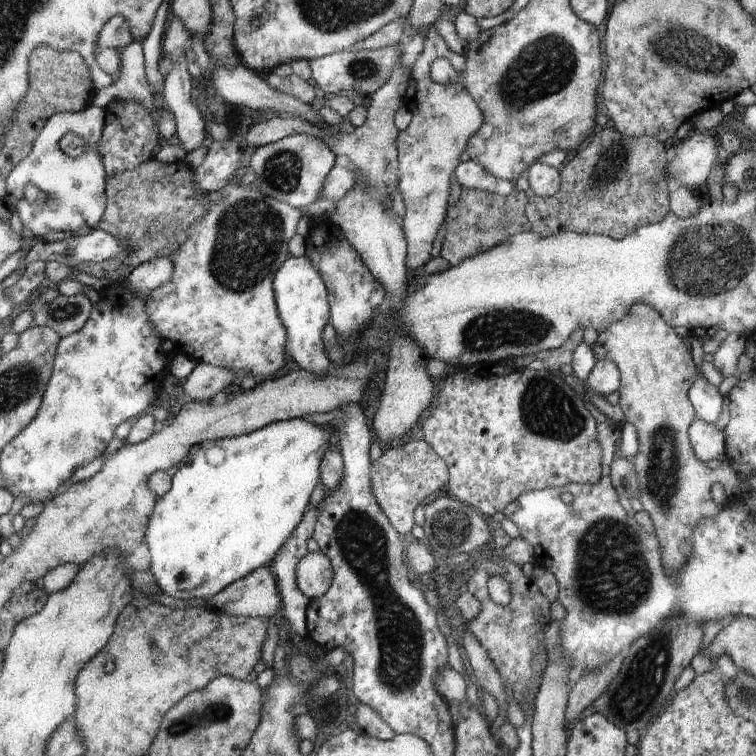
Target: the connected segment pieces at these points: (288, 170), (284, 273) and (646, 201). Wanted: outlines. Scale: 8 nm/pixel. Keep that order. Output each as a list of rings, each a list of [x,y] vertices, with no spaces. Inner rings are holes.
[[[298,133],[258,147],[250,158],[249,170],[253,170],[256,175],[253,187],[266,196],[274,197],[299,209],[323,198],[321,190],[326,176],[338,161],[340,159],[322,139],[306,133]]]
[[[289,256],[276,272],[273,289],[277,313],[286,329],[285,351],[295,360],[294,367],[325,375],[332,362],[323,346],[322,330],[331,314],[322,277],[308,257]]]
[[[607,125],[603,128],[598,128],[594,134],[592,134],[590,140],[586,144],[582,143],[579,150],[571,154],[569,159],[564,162],[564,166],[561,168],[561,183],[558,192],[555,192],[551,197],[539,197],[538,195],[531,196],[527,199],[527,203],[524,207],[524,212],[528,222],[531,224],[531,230],[538,233],[540,237],[549,237],[558,234],[560,231],[564,232],[575,232],[590,234],[594,233],[597,235],[604,235],[615,238],[616,240],[624,238],[626,235],[631,235],[635,230],[638,230],[641,226],[651,225],[663,221],[667,215],[671,212],[669,209],[669,198],[668,194],[675,186],[664,177],[663,169],[667,166],[667,160],[669,156],[669,146],[656,140],[651,136],[641,137],[627,137],[626,135],[620,134],[613,126]]]

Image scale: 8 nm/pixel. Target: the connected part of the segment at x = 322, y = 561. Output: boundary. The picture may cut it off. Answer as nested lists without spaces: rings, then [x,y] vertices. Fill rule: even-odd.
[[[309,552],[298,561],[295,568],[298,588],[308,600],[316,600],[326,594],[333,581],[333,568],[322,552]]]

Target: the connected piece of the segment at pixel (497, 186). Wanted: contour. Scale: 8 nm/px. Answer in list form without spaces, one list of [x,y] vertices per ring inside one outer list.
[[[476,161],[461,162],[455,170],[456,180],[461,187],[473,191],[488,191],[508,197],[516,194],[514,190],[516,182],[499,179],[486,172]]]

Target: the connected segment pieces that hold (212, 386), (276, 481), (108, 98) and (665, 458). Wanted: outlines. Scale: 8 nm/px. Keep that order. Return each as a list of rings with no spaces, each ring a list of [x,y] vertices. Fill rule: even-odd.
[[[197,363],[182,382],[182,390],[199,403],[209,403],[223,394],[224,388],[232,383],[236,371],[223,369],[210,363]]]
[[[303,417],[288,419],[270,423],[261,429],[255,430],[247,435],[228,437],[227,439],[204,441],[192,446],[188,451],[184,462],[178,464],[178,472],[171,478],[170,490],[161,496],[161,500],[155,504],[154,510],[149,518],[145,532],[145,543],[149,548],[151,556],[149,569],[153,579],[159,584],[161,591],[172,598],[190,600],[190,598],[204,598],[208,600],[211,596],[218,595],[226,586],[244,578],[257,568],[267,566],[274,560],[276,553],[286,544],[294,529],[302,522],[304,513],[310,502],[310,494],[318,482],[321,482],[321,462],[329,451],[332,444],[336,444],[337,430],[329,425],[317,425],[305,421]]]
[[[134,41],[127,47],[124,47],[124,50],[118,49],[118,52],[121,54],[121,69],[118,72],[120,75],[119,80],[108,88],[96,91],[95,97],[93,98],[93,104],[99,107],[105,107],[115,99],[120,99],[121,101],[134,101],[142,105],[142,108],[145,108],[153,118],[156,118],[159,110],[157,109],[157,100],[146,78],[145,54],[143,53],[142,42]]]
[[[634,303],[618,322],[599,333],[591,349],[598,360],[610,359],[621,374],[619,405],[625,416],[624,422],[636,428],[640,441],[638,454],[632,458],[640,487],[639,500],[643,510],[652,519],[665,574],[672,577],[691,557],[694,527],[702,519],[713,519],[720,510],[720,506],[717,506],[710,496],[710,487],[715,482],[720,482],[720,476],[732,476],[734,480],[736,474],[728,466],[713,472],[695,457],[688,431],[689,426],[697,419],[697,414],[689,401],[688,393],[695,381],[697,368],[692,361],[691,350],[682,337],[654,308],[644,303]]]

